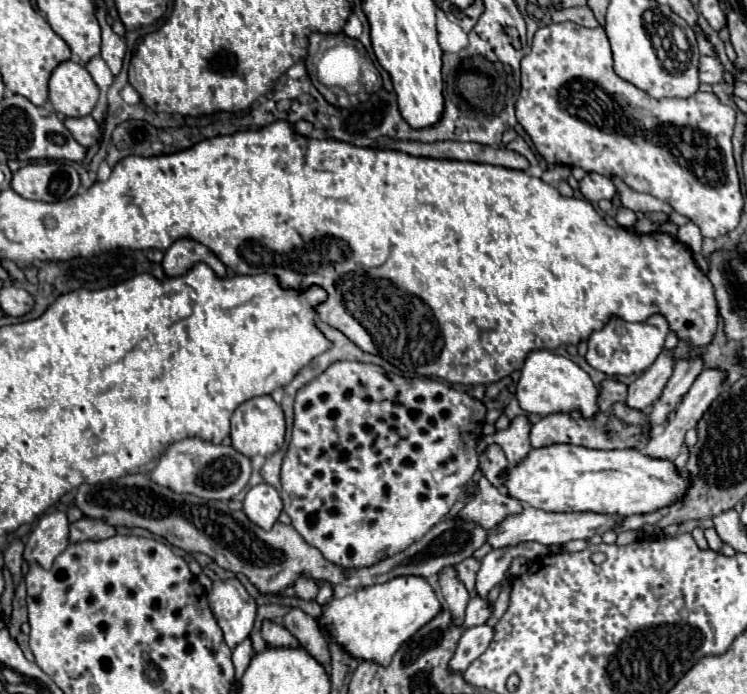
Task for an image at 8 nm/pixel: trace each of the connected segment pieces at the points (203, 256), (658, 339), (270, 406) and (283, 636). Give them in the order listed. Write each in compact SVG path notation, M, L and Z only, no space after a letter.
M194 239L174 241L164 253L162 267L168 277L176 277L176 275L184 275L194 263L200 263L200 261L210 265L218 277L226 275L224 263L208 247L204 247L202 243L198 243Z
M660 313L650 315L644 323L628 323L620 317L610 317L600 331L594 331L588 337L586 361L594 369L606 373L608 377L632 375L632 373L638 375L642 371L646 371L654 363L654 359L662 353L668 331L670 331L668 321Z
M260 395L260 397L252 397L244 401L232 415L232 431L230 431L232 447L246 457L254 457L254 455L270 457L274 451L282 447L284 431L286 431L284 413L270 395Z
M264 621L264 625L262 625L262 637L266 639L268 645L280 645L280 647L282 645L284 647L298 645L296 637L290 631L286 631L280 623L272 623L272 621Z

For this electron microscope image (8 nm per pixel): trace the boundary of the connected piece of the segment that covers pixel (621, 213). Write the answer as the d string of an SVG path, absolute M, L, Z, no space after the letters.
M618 207L618 213L616 213L616 221L620 227L632 227L636 223L636 213L632 213L630 209L624 209L624 207Z

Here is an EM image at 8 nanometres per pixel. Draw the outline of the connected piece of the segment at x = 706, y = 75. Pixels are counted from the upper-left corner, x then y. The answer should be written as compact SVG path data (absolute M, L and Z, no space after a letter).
M700 57L700 65L698 65L698 75L702 83L722 83L722 75L724 75L724 67L718 59L710 59L710 57Z

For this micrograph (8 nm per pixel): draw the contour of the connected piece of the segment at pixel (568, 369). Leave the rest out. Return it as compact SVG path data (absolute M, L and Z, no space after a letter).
M548 349L532 351L526 357L526 361L520 369L520 379L516 383L516 399L518 399L520 407L526 413L534 413L540 417L552 415L552 413L562 413L562 411L574 411L574 409L580 409L580 413L584 417L592 417L598 409L596 397L598 397L598 389L592 383L592 379L588 377L588 373L582 371L568 357L556 355L554 351L548 351Z

